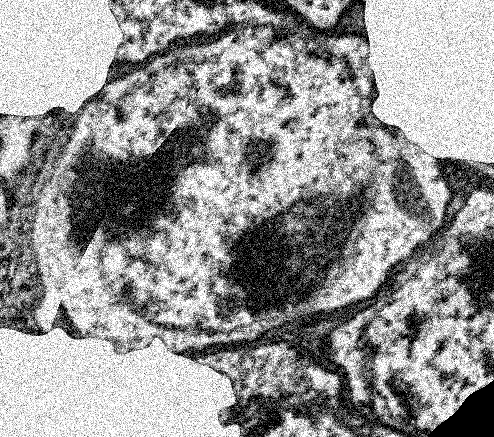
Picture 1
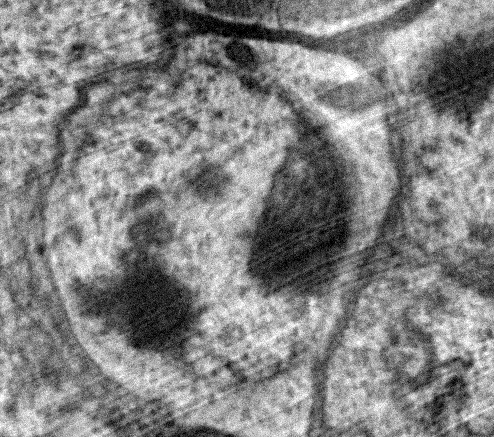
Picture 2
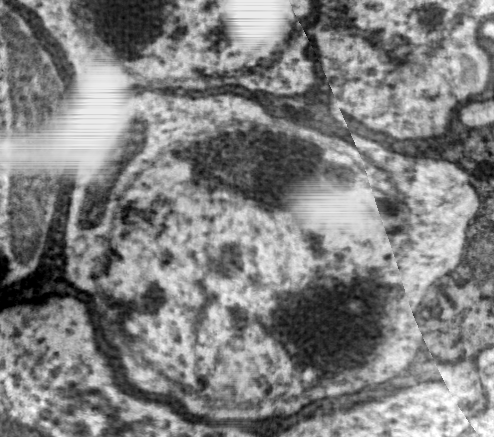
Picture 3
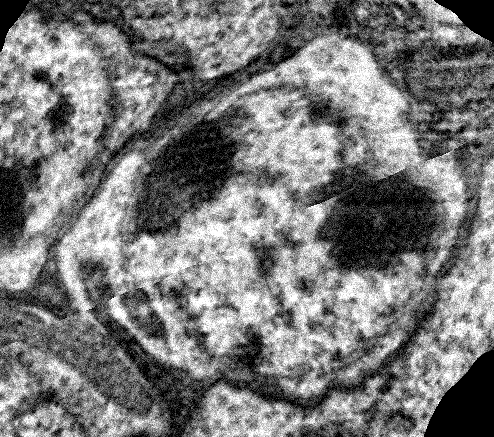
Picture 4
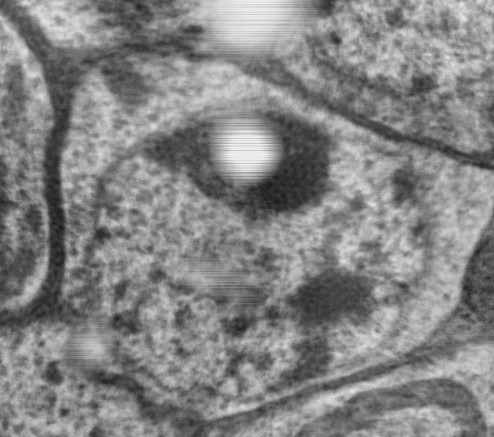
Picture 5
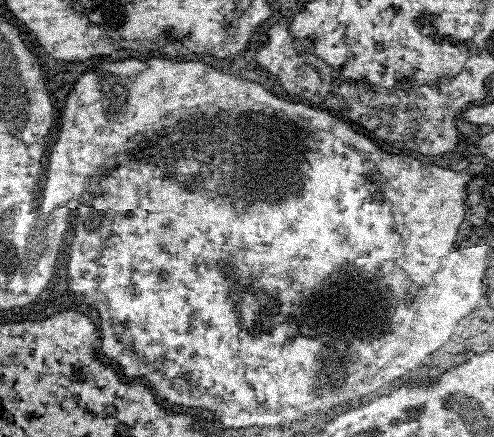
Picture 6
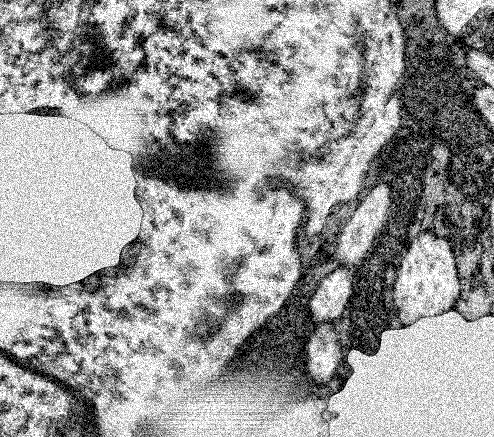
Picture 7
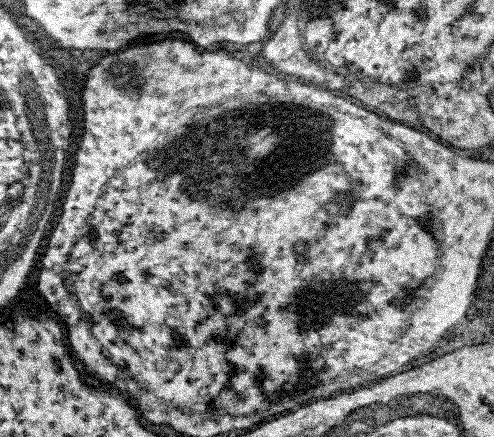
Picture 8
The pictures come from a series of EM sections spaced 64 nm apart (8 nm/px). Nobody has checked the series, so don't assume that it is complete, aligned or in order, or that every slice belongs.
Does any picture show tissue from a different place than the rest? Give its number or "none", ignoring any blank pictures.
7

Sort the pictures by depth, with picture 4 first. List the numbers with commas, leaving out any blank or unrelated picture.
4, 3, 1, 2, 6, 5, 8

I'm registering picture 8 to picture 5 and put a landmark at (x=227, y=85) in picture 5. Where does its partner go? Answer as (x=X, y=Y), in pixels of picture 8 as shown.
(x=227, y=82)

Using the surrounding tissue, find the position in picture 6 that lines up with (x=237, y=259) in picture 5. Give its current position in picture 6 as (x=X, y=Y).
(x=255, y=260)

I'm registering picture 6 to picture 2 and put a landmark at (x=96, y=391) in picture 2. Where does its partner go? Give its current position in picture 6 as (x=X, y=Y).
(x=431, y=374)

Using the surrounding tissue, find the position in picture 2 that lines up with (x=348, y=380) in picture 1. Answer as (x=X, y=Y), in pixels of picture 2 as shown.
(x=446, y=267)

